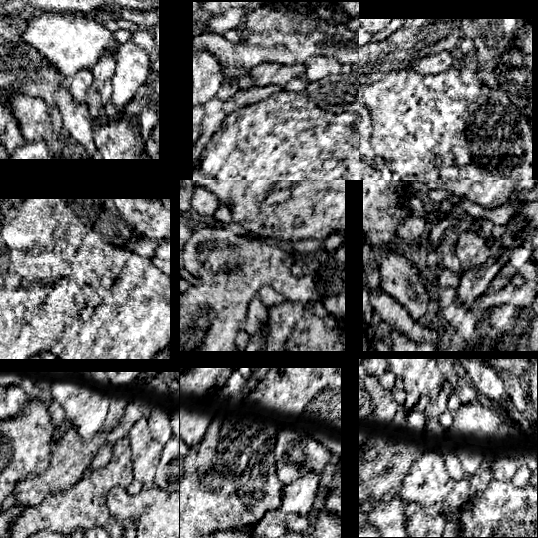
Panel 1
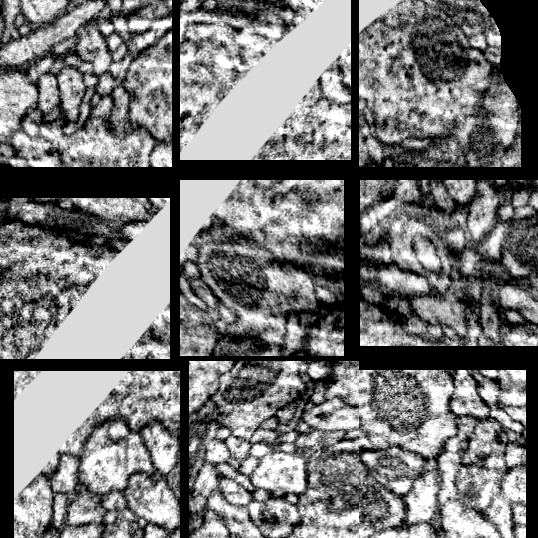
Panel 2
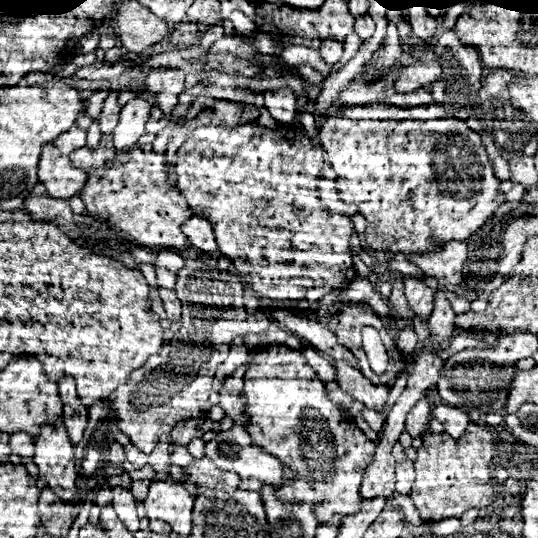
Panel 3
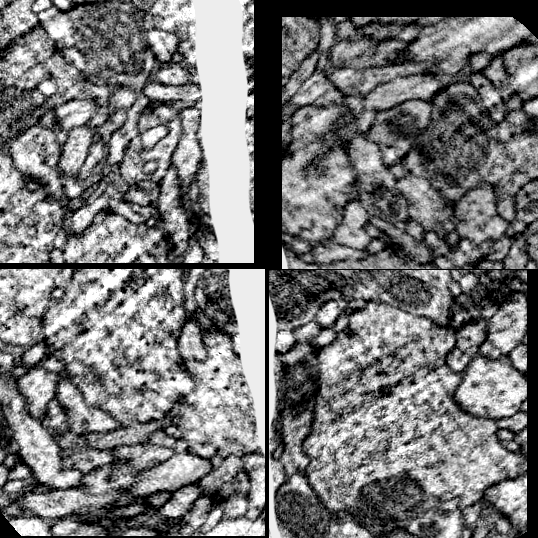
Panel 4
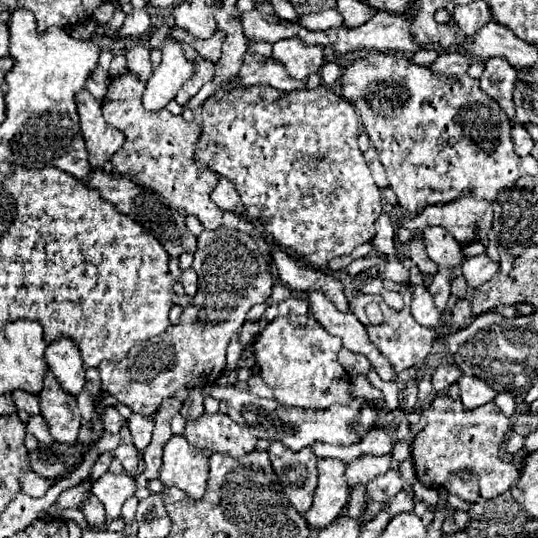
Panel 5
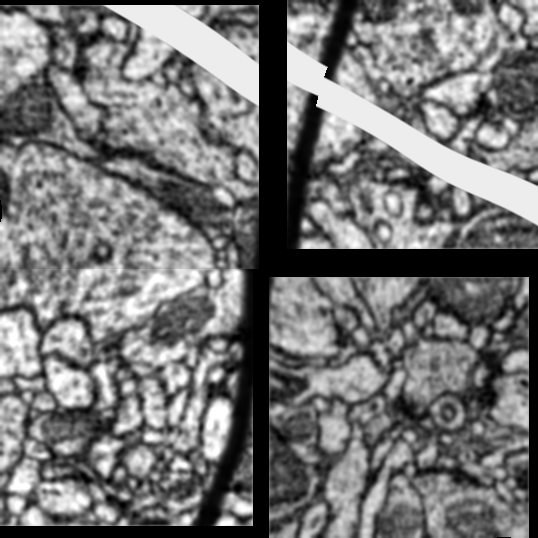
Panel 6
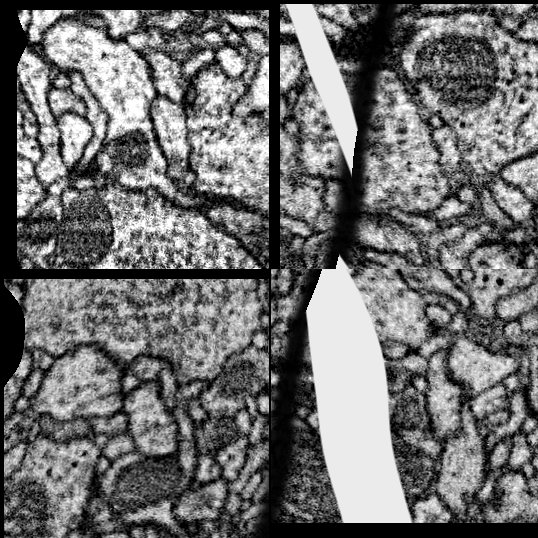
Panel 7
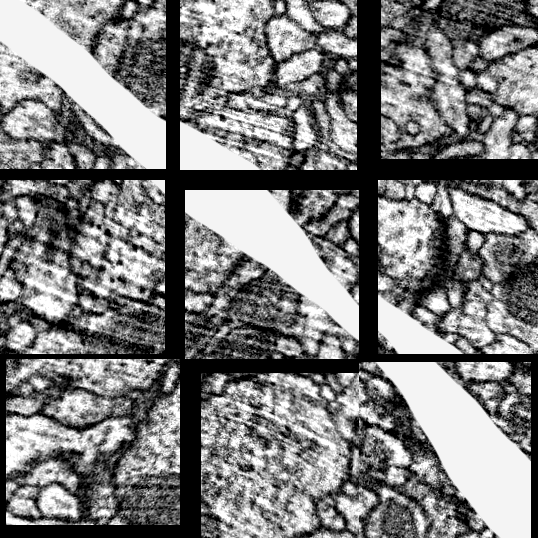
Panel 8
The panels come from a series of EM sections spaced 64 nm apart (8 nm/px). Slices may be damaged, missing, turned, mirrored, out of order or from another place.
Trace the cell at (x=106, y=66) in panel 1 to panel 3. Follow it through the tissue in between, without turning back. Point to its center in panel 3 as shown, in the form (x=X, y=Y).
(x=111, y=110)

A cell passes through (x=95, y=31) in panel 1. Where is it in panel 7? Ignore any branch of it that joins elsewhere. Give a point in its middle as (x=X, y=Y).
(x=119, y=78)

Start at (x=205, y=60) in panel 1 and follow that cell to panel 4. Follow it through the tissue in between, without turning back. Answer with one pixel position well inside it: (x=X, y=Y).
(x=84, y=498)

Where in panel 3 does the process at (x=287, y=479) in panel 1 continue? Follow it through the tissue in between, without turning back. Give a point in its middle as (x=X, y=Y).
(x=293, y=524)

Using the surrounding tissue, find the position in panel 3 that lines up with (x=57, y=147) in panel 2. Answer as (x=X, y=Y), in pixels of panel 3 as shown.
(x=80, y=178)

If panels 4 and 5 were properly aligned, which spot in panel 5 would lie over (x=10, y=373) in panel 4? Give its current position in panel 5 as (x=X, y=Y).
(x=333, y=48)

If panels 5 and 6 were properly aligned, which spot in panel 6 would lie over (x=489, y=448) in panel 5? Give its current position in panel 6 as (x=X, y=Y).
(x=464, y=379)

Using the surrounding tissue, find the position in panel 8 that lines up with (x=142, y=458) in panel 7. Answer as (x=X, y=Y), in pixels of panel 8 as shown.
(x=374, y=522)

